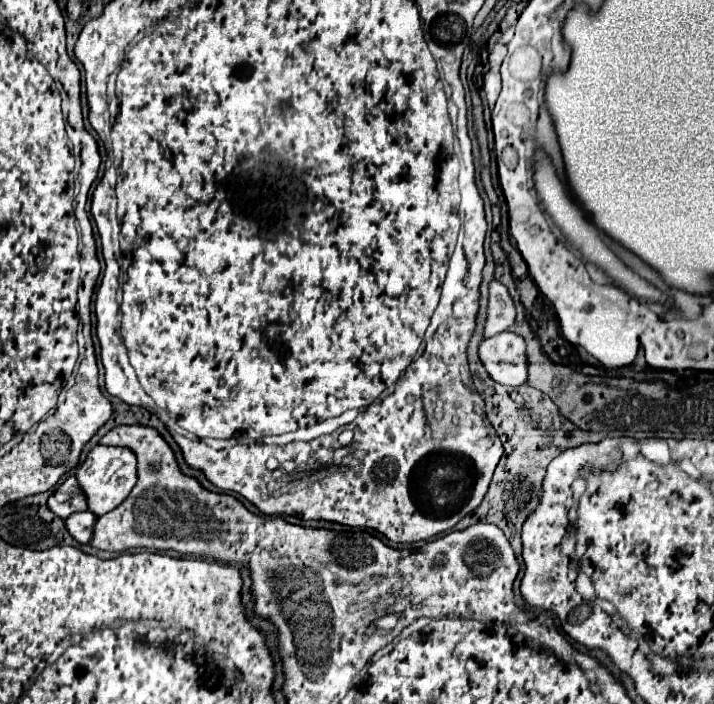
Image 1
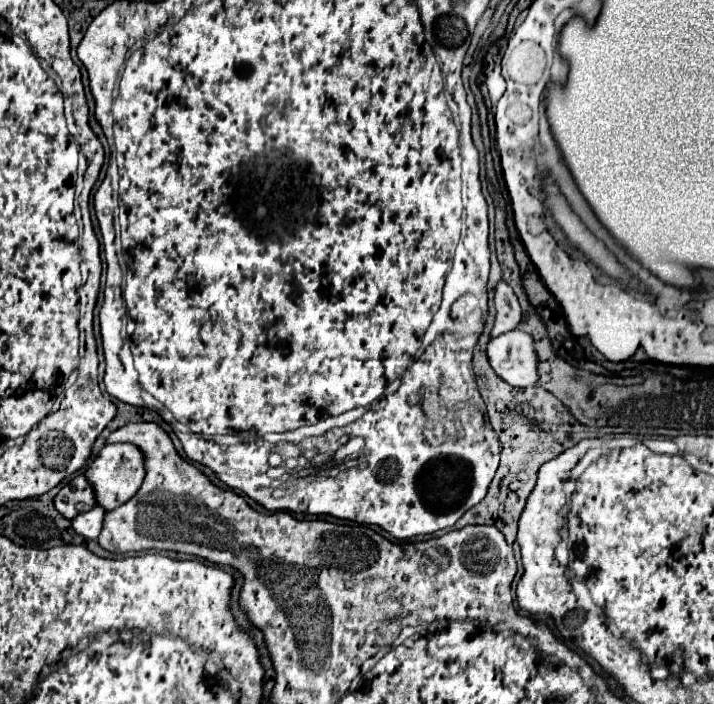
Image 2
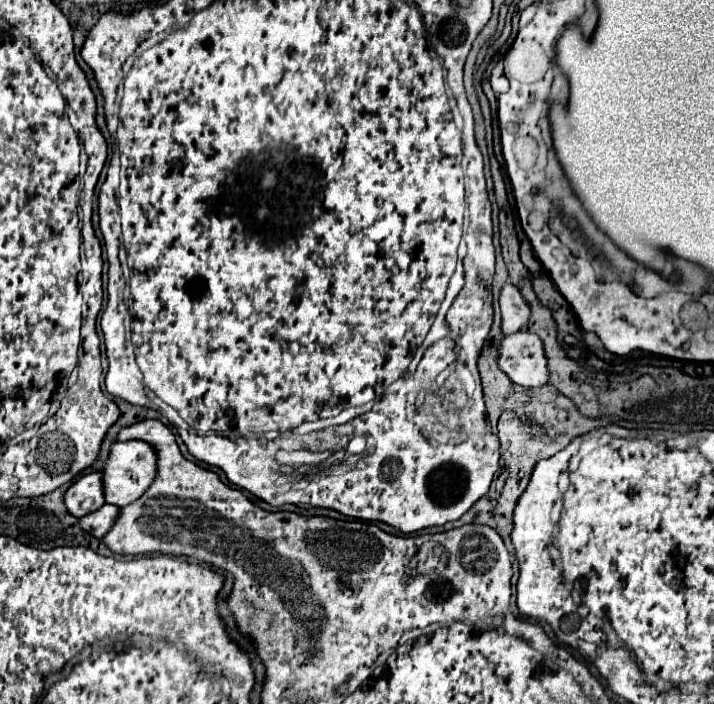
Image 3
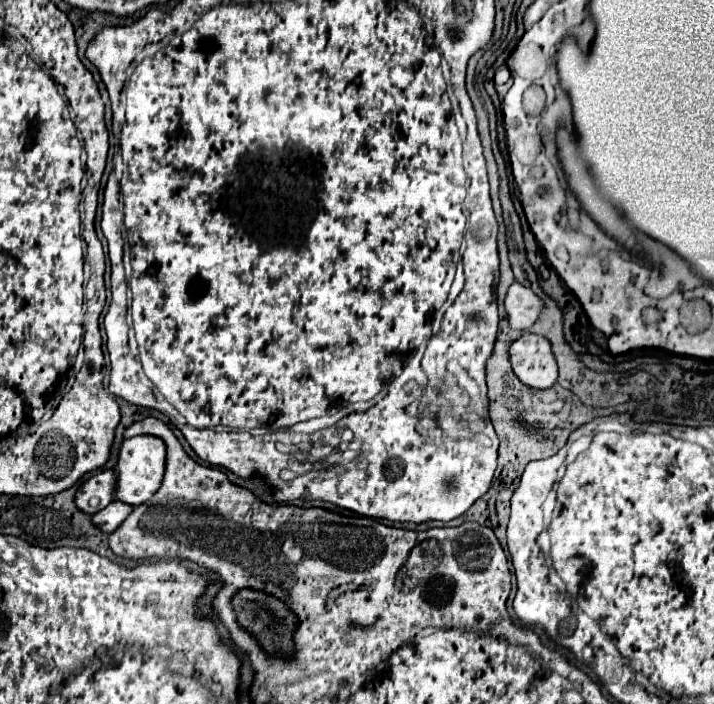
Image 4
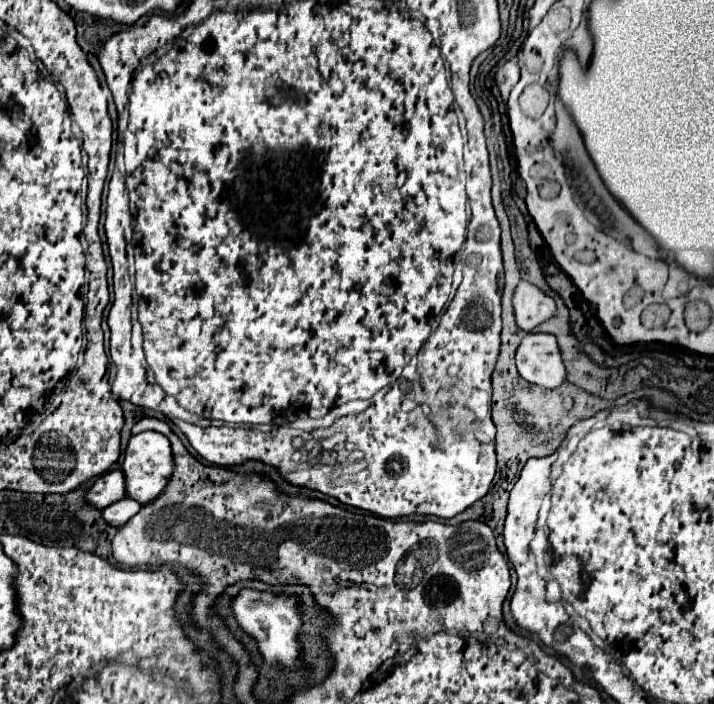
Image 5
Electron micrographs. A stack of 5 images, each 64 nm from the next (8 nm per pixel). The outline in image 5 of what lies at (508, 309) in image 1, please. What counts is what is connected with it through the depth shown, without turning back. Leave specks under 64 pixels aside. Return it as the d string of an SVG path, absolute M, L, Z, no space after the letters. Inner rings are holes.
M522 282L514 292L514 312L516 312L516 324L522 330L532 332L532 328L556 316L556 300L544 294L538 286Z

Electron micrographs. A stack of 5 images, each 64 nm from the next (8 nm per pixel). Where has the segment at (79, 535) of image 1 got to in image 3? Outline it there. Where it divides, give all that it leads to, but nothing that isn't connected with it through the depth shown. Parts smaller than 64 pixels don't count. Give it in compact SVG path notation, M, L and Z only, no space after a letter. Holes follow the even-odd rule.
M104 504L104 508L100 508L100 510L96 510L96 512L88 514L88 516L84 516L84 518L80 518L82 528L84 528L86 532L92 532L92 536L102 538L102 536L106 536L106 532L108 532L108 530L114 526L114 522L118 520L120 510L122 510L120 506Z

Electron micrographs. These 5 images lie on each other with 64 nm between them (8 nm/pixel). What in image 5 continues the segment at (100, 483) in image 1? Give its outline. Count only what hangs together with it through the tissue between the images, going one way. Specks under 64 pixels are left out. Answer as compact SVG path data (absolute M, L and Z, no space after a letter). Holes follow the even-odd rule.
M152 430L134 434L128 442L126 456L122 462L122 472L128 480L128 498L136 498L140 504L154 500L168 486L168 480L172 478L174 468L176 468L176 462L172 458L172 446L164 434L152 432Z

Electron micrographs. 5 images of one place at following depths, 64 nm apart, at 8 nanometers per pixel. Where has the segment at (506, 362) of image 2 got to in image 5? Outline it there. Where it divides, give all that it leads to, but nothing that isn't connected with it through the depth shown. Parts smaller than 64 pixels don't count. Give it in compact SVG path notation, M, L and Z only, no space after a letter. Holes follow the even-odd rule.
M534 332L526 336L516 350L516 366L524 380L544 388L558 388L566 382L562 352L552 334Z

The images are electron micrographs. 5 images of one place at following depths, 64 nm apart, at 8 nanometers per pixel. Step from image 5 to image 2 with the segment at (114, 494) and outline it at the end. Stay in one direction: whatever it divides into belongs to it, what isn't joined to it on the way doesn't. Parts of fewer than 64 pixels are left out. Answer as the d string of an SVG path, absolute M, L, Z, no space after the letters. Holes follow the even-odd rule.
M74 476L56 496L54 500L58 512L62 512L66 518L74 518L80 512L88 512L96 506L96 492L92 484L86 480L86 476Z

